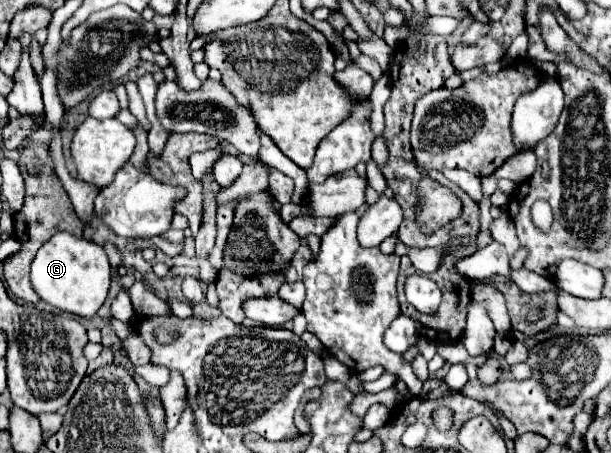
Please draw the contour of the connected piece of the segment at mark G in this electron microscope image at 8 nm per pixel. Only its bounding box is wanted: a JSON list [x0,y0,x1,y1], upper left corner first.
[30,232,110,318]

